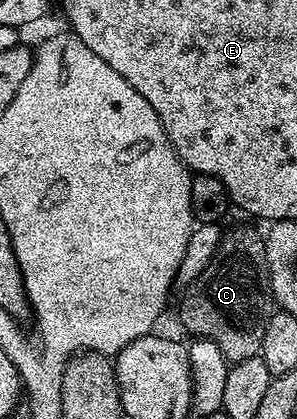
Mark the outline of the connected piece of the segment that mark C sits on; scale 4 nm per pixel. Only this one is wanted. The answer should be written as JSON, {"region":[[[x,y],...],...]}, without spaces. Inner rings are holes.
{"region":[[[239,226],[222,235],[219,247],[205,272],[193,280],[182,291],[183,299],[179,302],[179,322],[195,338],[208,338],[221,348],[228,363],[234,364],[254,358],[262,351],[265,340],[265,328],[272,316],[272,299],[269,297],[269,283],[267,280],[267,257],[265,256],[266,237],[258,234],[251,226]]]}

